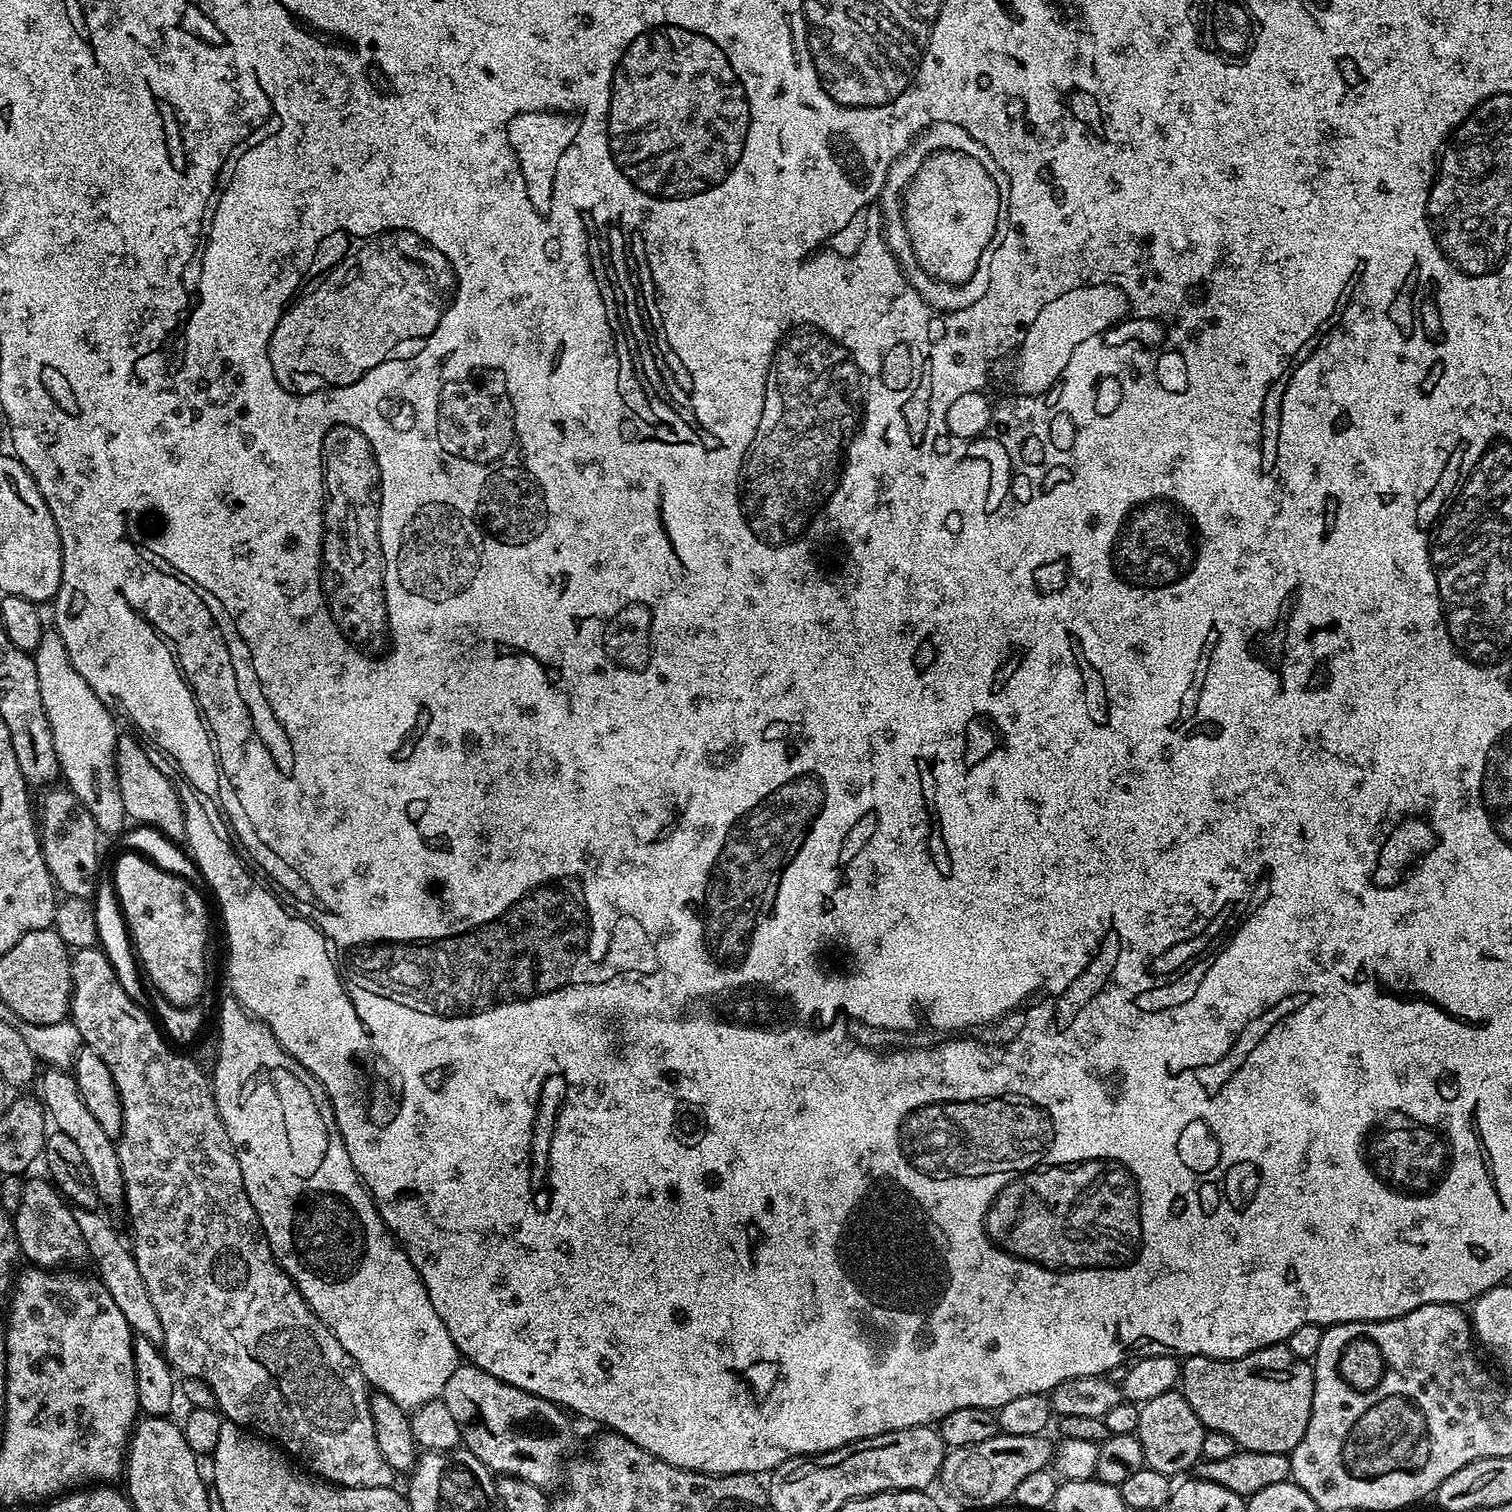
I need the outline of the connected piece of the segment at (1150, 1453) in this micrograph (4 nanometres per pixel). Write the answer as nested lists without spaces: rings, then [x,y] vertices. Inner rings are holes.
[[[1173,1390],[1167,1392],[1166,1394],[1158,1394],[1158,1398],[1150,1398],[1150,1402],[1140,1405],[1140,1417],[1138,1418],[1138,1430],[1134,1433],[1140,1440],[1140,1445],[1142,1446],[1142,1454],[1144,1455],[1144,1462],[1147,1467],[1158,1470],[1162,1474],[1166,1474],[1170,1478],[1179,1477],[1181,1474],[1179,1472],[1184,1472],[1187,1470],[1195,1469],[1196,1465],[1200,1463],[1202,1459],[1202,1438],[1205,1434],[1204,1423],[1198,1418],[1198,1414],[1194,1414],[1194,1410],[1190,1410],[1190,1402],[1186,1402],[1186,1398],[1179,1391]]]

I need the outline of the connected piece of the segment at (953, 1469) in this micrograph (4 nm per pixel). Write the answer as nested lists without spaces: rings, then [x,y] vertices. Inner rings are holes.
[[[1003,1434],[990,1438],[986,1442],[978,1442],[978,1446],[962,1446],[953,1448],[945,1455],[940,1467],[939,1483],[945,1484],[960,1500],[965,1500],[972,1508],[984,1508],[991,1510],[999,1504],[1009,1503],[1015,1497],[1018,1490],[1018,1482],[1024,1481],[1030,1474],[1048,1468],[1054,1460],[1053,1441],[1047,1440],[1047,1435],[1031,1436],[1030,1434],[1018,1434],[1017,1436],[1005,1436]]]

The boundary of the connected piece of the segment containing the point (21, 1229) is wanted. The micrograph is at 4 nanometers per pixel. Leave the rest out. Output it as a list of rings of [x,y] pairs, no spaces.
[[[47,1179],[24,1180],[22,1190],[22,1202],[14,1213],[18,1246],[21,1257],[29,1265],[46,1268],[49,1270],[59,1269],[61,1266],[72,1266],[75,1260],[88,1256],[87,1246],[83,1242],[82,1233],[74,1220],[74,1214],[67,1200],[56,1191],[54,1184]]]

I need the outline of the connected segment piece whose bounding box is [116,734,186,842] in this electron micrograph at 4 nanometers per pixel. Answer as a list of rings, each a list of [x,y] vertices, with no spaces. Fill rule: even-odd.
[[[124,734],[116,737],[116,773],[118,774],[118,790],[122,790],[122,806],[126,806],[126,817],[137,825],[156,828],[164,836],[175,842],[184,840],[186,834],[186,818],[180,795],[172,784],[172,777],[162,774],[154,762],[150,762],[150,754],[146,754],[143,744],[135,735]]]

